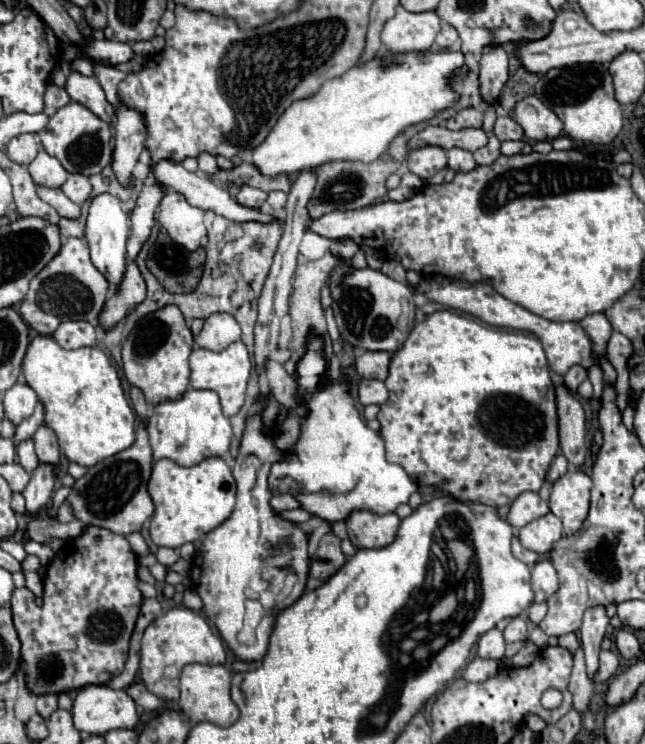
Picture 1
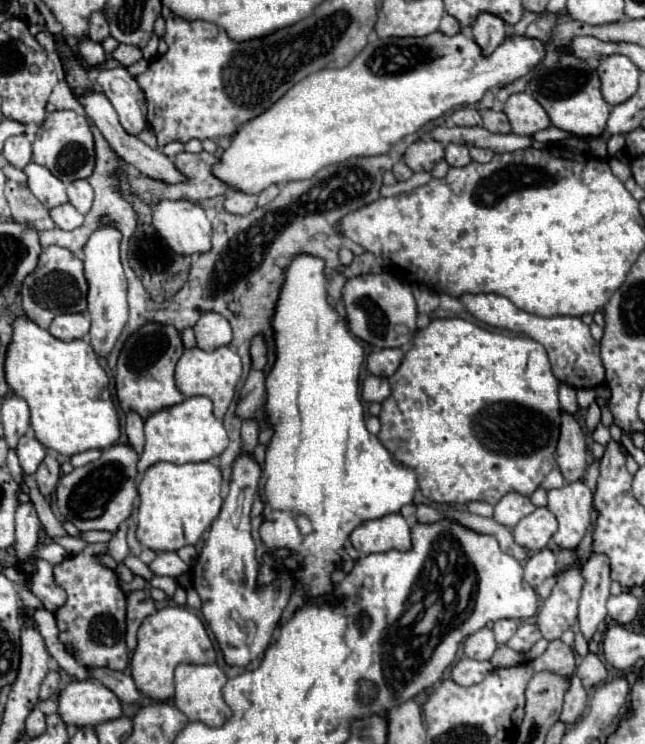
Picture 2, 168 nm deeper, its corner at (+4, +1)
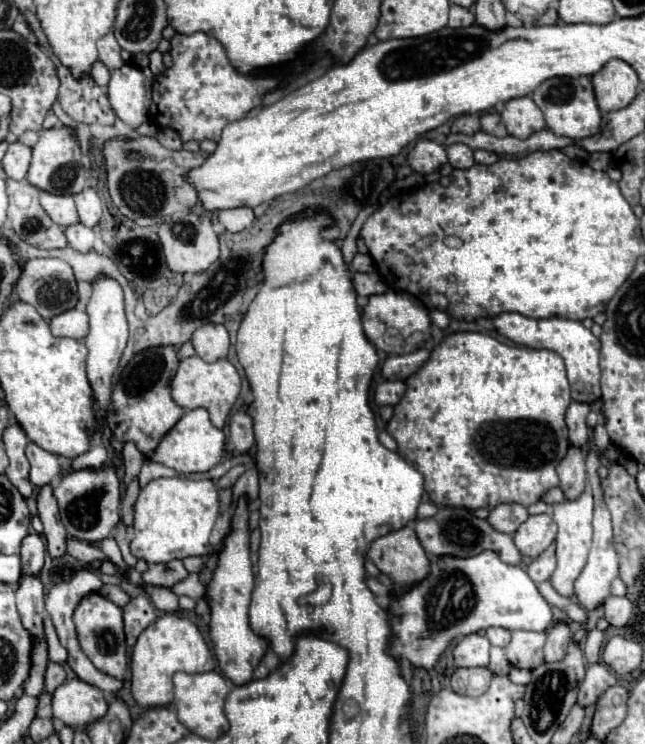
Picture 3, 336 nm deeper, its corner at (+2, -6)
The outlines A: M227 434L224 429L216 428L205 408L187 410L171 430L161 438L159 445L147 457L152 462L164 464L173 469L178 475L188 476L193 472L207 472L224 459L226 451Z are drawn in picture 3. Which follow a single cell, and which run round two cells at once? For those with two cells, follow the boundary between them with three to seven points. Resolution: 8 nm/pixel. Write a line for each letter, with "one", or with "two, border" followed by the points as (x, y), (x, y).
A: one

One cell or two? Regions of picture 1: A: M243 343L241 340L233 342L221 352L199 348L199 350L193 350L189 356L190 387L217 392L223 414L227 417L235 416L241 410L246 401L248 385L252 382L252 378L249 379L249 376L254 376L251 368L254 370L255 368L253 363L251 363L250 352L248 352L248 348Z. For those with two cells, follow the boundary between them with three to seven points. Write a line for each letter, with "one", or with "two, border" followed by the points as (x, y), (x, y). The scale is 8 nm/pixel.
A: one

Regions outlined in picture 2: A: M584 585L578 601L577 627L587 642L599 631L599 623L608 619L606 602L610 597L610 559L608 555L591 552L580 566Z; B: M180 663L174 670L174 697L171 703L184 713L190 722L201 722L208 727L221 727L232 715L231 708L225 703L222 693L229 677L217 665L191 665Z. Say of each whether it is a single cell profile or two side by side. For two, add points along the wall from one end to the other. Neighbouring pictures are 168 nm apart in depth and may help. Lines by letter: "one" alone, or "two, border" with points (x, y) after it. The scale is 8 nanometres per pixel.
A: one
B: one

